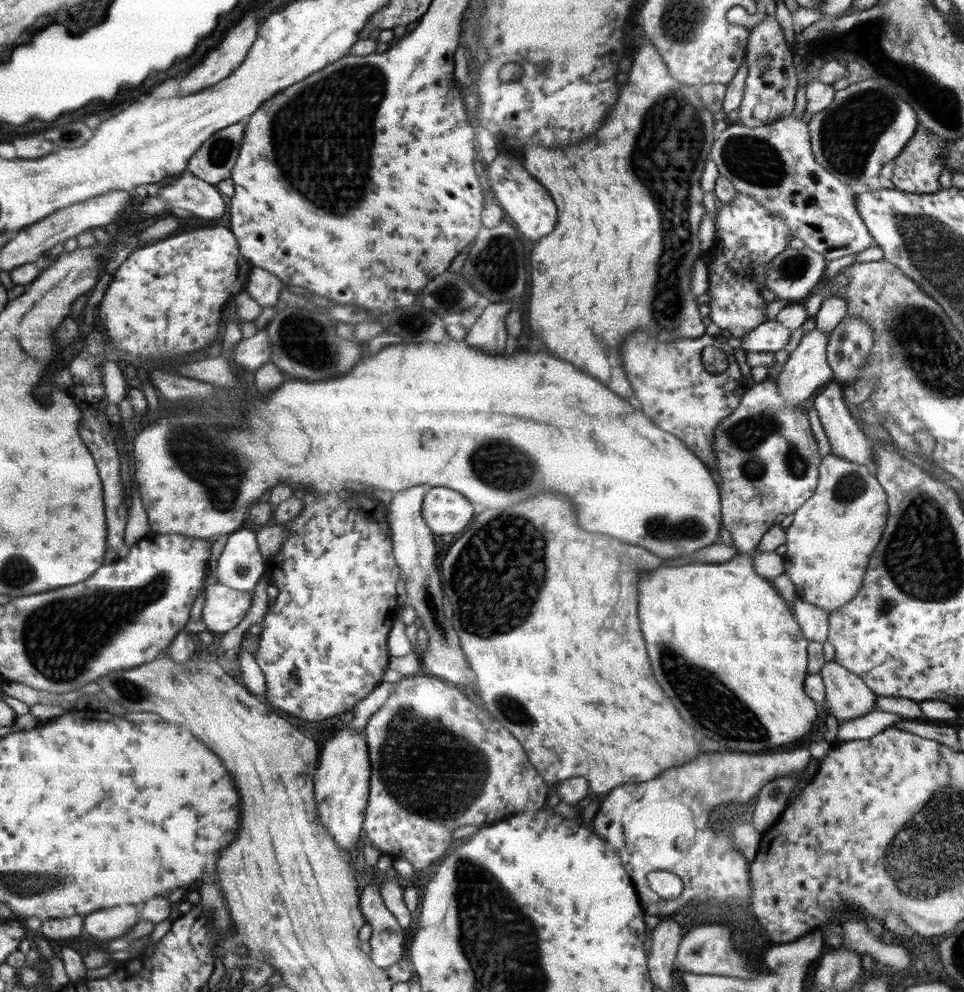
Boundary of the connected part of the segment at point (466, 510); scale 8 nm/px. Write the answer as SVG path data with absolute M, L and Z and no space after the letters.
M431 487L424 495L422 518L434 534L460 533L474 518L474 506L458 491Z

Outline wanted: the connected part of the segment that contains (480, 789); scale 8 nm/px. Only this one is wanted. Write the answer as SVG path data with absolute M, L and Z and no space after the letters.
M420 673L404 677L396 682L390 697L370 717L363 730L363 736L368 745L371 764L369 799L363 822L364 836L370 840L370 845L375 846L382 853L391 855L395 859L400 856L406 858L412 864L418 877L422 872L426 872L426 868L430 864L434 864L440 856L444 856L444 852L450 848L454 830L469 824L482 828L482 826L492 825L494 822L510 815L541 809L546 804L546 784L544 784L544 779L540 778L540 774L538 774L534 765L530 764L528 755L524 752L523 746L520 746L520 742L508 730L504 730L494 718L490 718L490 714L486 714L486 710L480 710L468 696L464 696L460 688L454 687L452 684L446 683L435 676Z

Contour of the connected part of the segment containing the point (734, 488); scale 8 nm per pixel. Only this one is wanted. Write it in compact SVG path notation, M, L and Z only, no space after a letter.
M763 380L756 382L742 396L736 410L720 421L714 431L713 451L717 460L716 472L722 478L719 485L721 496L722 526L730 532L734 546L740 554L752 555L752 568L764 579L770 581L785 573L782 555L762 553L757 544L780 514L794 514L816 490L819 479L821 454L817 438L810 426L807 411L789 403L780 393L775 382Z

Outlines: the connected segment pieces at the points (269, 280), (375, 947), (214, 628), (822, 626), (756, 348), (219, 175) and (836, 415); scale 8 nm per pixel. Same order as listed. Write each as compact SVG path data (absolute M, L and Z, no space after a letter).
M253 267L248 275L244 290L262 305L263 311L259 317L253 320L257 330L265 329L276 313L273 305L278 303L280 290L286 286L277 276L267 270Z
M367 885L360 893L360 906L365 922L372 927L369 938L371 959L378 968L388 968L403 958L404 929L384 904L378 886Z
M220 583L206 587L205 593L201 620L210 633L224 634L240 625L252 604L252 593L246 594Z
M799 596L796 597L794 603L791 603L791 606L794 619L802 629L806 640L826 642L829 631L829 614L815 604L802 600Z
M766 321L744 335L741 347L747 352L776 353L790 342L792 331L778 321Z
M242 121L215 132L189 158L187 169L200 180L213 185L231 178L240 143L244 139L245 126L246 123Z
M835 379L827 383L826 388L822 389L820 394L813 397L814 408L818 410L819 419L823 429L826 431L827 437L831 444L831 452L840 458L848 459L861 465L873 466L873 447L872 442L862 431L862 427L858 425L858 421L854 421L854 409L845 404L843 396L843 387Z

